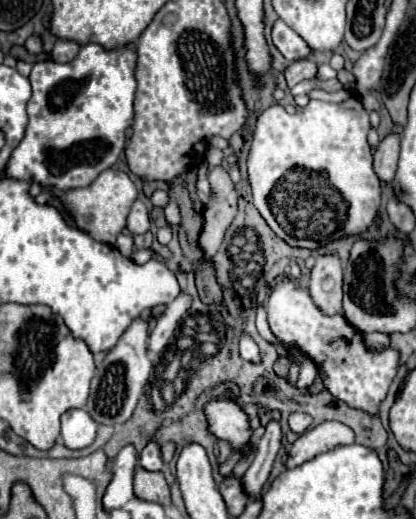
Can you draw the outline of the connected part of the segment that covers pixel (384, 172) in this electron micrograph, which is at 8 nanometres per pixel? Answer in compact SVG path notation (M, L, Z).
M396 133L388 135L378 149L374 151L374 173L380 181L394 181L396 167L398 167L398 153L400 153L400 137Z

